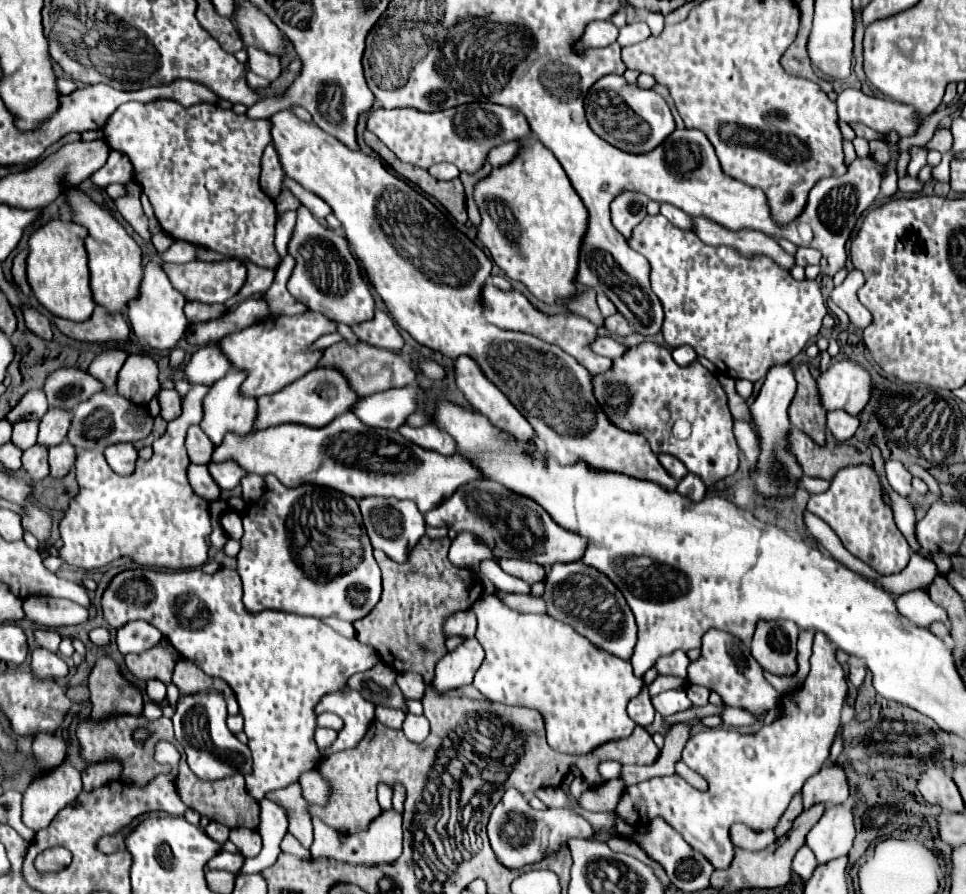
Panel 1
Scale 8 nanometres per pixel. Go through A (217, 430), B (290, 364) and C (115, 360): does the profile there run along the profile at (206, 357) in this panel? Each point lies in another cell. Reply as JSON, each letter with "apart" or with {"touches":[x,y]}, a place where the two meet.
{"A":{"touches":[221,378]},"B":{"touches":[224,354]},"C":"apart"}

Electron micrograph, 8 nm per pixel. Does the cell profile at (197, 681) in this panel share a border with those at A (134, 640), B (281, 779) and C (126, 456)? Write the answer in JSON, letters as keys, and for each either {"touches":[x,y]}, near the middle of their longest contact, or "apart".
{"A":"apart","B":{"touches":[210,675]},"C":"apart"}

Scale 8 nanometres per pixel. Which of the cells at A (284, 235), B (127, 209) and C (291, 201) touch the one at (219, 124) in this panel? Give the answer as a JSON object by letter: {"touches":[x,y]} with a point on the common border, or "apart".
{"A":{"touches":[274,239]},"B":{"touches":[139,185]},"C":{"touches":[276,208]}}

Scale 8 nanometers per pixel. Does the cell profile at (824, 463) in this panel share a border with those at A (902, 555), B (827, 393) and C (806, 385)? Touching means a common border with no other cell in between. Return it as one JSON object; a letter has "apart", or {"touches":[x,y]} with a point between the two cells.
{"A":{"touches":[850,465]},"B":"apart","C":{"touches":[807,436]}}

